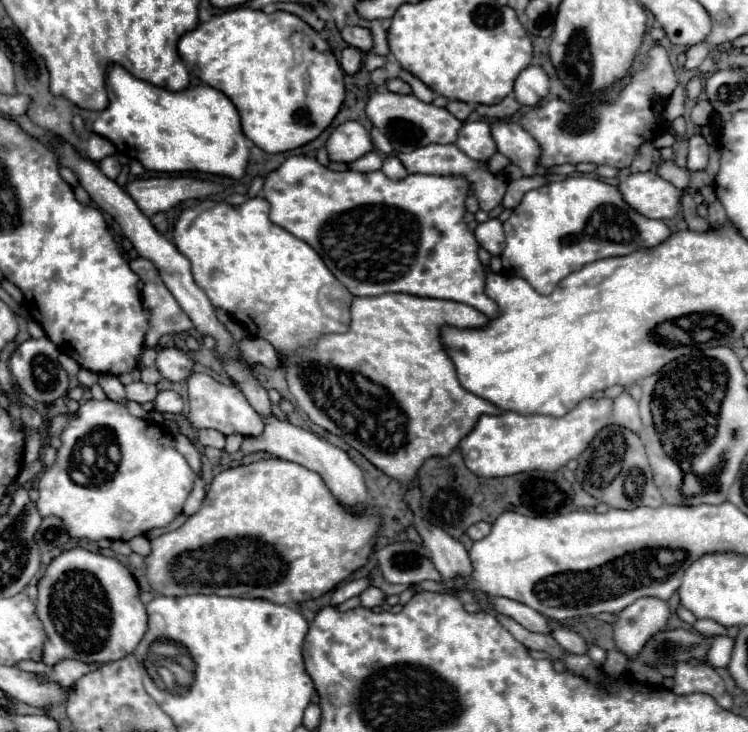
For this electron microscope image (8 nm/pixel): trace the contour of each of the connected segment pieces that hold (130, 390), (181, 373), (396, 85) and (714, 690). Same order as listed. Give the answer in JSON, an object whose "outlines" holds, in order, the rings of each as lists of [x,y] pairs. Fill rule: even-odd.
{"outlines":[[[[132,382],[132,384],[126,384],[126,398],[128,400],[134,400],[138,404],[148,404],[156,398],[158,390],[154,384],[144,384],[144,382]]],[[[162,348],[156,358],[156,368],[166,380],[180,382],[186,380],[192,374],[192,358],[176,348]]],[[[390,78],[386,82],[386,88],[390,92],[396,92],[396,94],[412,94],[412,88],[404,80],[400,80],[400,78]]],[[[680,662],[674,666],[674,692],[676,694],[710,694],[722,708],[732,708],[732,696],[726,692],[724,680],[716,674],[712,666],[690,666],[688,662]]]]}

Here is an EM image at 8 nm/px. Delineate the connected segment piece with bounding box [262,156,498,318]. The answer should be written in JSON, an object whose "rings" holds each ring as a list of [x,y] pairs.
{"rings":[[[290,156],[278,170],[270,172],[264,180],[264,190],[262,196],[270,202],[270,220],[278,226],[282,226],[284,230],[288,230],[290,234],[294,234],[296,238],[304,240],[306,244],[310,244],[320,258],[326,262],[328,266],[328,258],[330,258],[330,266],[328,268],[354,296],[378,296],[384,292],[406,292],[406,294],[414,294],[414,296],[424,296],[424,298],[442,298],[442,300],[454,300],[454,302],[462,302],[468,304],[476,310],[480,310],[482,314],[486,314],[488,318],[498,316],[498,306],[494,300],[490,300],[484,294],[484,282],[486,282],[486,274],[482,270],[482,264],[478,260],[478,242],[474,238],[474,234],[466,228],[464,224],[464,200],[468,194],[470,186],[464,178],[452,178],[452,176],[426,176],[426,174],[410,174],[404,180],[390,180],[386,178],[382,172],[354,172],[354,170],[346,170],[346,172],[332,172],[326,166],[322,166],[320,162],[316,162],[316,158],[310,156]]]}

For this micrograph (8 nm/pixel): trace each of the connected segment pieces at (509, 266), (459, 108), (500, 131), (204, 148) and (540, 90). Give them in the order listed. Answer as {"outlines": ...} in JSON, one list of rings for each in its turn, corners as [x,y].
{"outlines":[[[[568,176],[566,180],[530,190],[522,198],[522,202],[512,210],[512,216],[504,222],[504,234],[506,234],[506,246],[504,252],[500,254],[504,272],[508,276],[520,276],[528,280],[530,286],[540,294],[550,294],[562,278],[566,278],[568,274],[580,270],[590,262],[658,246],[670,236],[670,228],[662,220],[650,220],[632,210],[624,202],[616,186],[610,186],[590,176]]],[[[454,100],[454,102],[448,102],[448,106],[446,106],[456,118],[460,118],[462,122],[470,116],[470,112],[472,112],[472,106],[470,104],[466,104],[466,102],[460,102],[460,100]]],[[[492,122],[490,132],[498,146],[498,152],[520,166],[526,176],[532,176],[540,156],[536,140],[520,124],[514,122]]],[[[112,64],[108,70],[108,106],[92,122],[92,130],[108,138],[122,154],[128,154],[142,162],[146,170],[158,172],[178,172],[178,170],[198,170],[230,178],[242,178],[248,164],[248,140],[240,128],[240,116],[228,96],[220,90],[200,84],[188,86],[180,92],[170,92],[150,82],[134,78],[124,66]]],[[[540,66],[524,68],[514,82],[514,96],[524,106],[536,106],[548,94],[548,76]]]]}

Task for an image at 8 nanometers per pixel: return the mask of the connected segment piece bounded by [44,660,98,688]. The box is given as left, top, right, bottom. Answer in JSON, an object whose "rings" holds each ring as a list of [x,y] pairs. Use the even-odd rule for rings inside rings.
{"rings":[[[62,660],[56,666],[52,666],[52,672],[44,678],[52,680],[52,682],[60,682],[64,688],[72,688],[72,684],[80,676],[92,672],[94,668],[98,668],[98,666],[96,664],[84,664],[84,662],[78,662],[78,660]]]}

